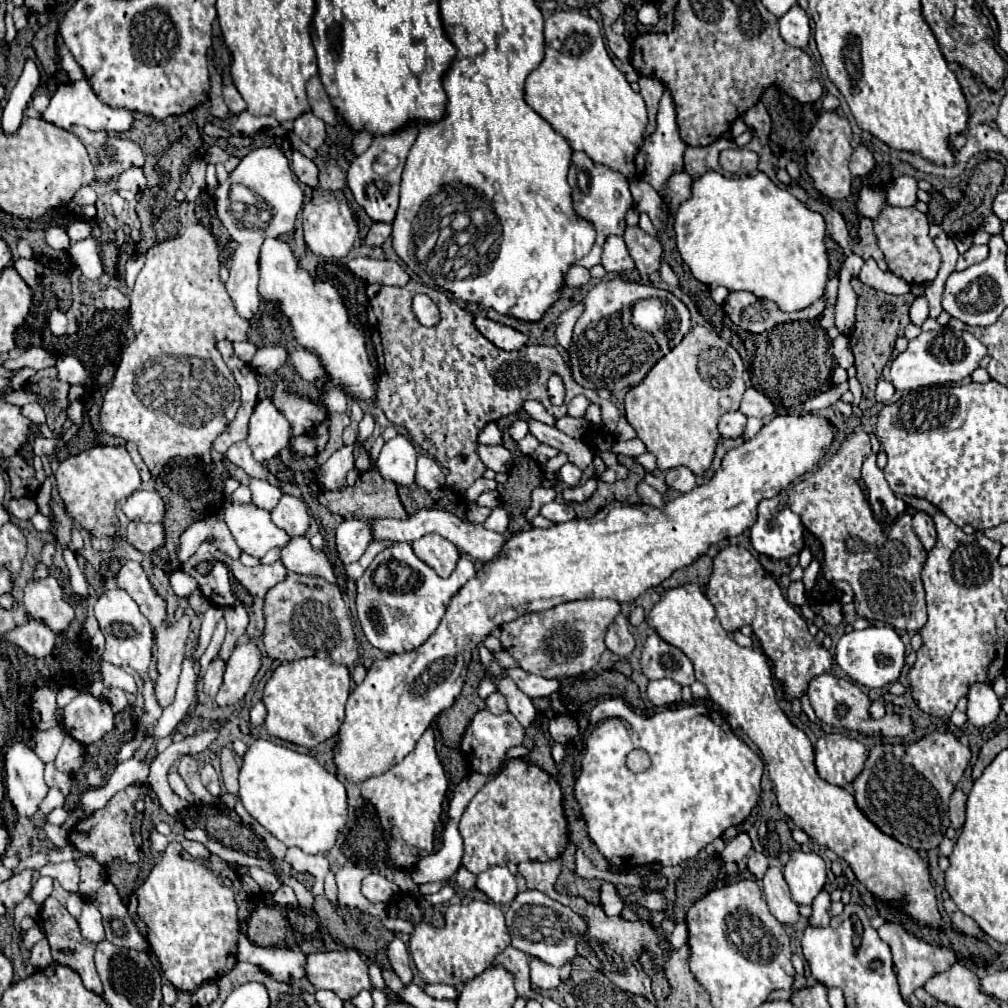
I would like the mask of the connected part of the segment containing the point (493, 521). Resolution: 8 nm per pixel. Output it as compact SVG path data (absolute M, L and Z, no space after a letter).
M492 508L492 514L486 518L484 526L498 534L506 534L508 530L508 512L502 508Z

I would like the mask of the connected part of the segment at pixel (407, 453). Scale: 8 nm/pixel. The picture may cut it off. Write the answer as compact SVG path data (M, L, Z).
M400 434L384 444L376 466L384 476L384 480L390 480L398 486L400 484L410 486L416 474L416 458L418 458L418 452L412 446L412 440Z

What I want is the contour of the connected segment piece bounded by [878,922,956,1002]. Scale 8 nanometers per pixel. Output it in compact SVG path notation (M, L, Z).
M884 922L884 926L878 928L878 934L880 938L890 946L892 950L892 956L894 956L894 968L896 968L896 974L898 974L898 984L900 984L900 992L902 992L902 998L908 1002L912 992L918 988L918 986L924 986L924 982L940 972L940 970L946 970L952 962L956 962L956 954L950 950L950 948L944 948L944 946L934 946L934 944L928 944L924 940L920 940L918 936L906 932L900 924L896 922Z

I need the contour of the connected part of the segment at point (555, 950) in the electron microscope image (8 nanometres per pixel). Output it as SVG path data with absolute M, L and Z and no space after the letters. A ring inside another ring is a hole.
M538 890L520 892L506 910L506 926L510 926L512 946L524 950L528 956L536 956L552 966L562 966L576 956L576 942L584 934L586 924L570 908L540 894Z

